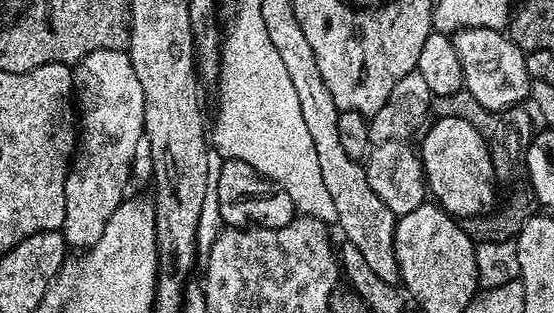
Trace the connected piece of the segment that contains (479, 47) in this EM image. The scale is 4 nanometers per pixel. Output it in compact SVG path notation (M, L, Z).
M460 28L452 33L451 39L462 70L462 85L483 108L499 112L506 107L520 105L530 97L532 80L526 68L526 53L512 42L510 35L497 28Z

